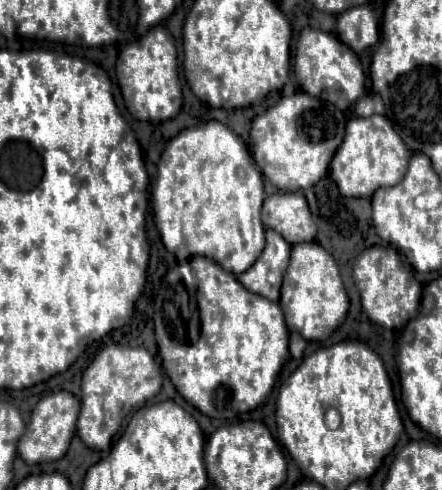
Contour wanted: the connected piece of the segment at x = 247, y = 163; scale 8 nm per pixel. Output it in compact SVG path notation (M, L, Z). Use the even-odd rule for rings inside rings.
M216 120L200 128L186 128L166 144L151 193L156 228L166 250L178 260L188 260L196 255L206 256L216 260L224 270L242 274L246 268L250 268L250 264L254 264L265 247L265 228L260 220L260 208L265 199L262 174L258 172L244 140Z

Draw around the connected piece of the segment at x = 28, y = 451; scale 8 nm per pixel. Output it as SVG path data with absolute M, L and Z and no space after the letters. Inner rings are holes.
M56 392L40 400L32 412L30 424L18 442L18 454L28 464L40 464L40 462L54 462L62 458L70 446L70 440L76 432L76 420L80 412L80 400L70 392Z

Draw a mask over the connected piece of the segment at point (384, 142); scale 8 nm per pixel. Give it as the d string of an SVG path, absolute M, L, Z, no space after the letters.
M372 114L368 118L352 118L346 124L346 136L334 160L330 162L330 176L346 198L370 198L378 188L394 186L406 174L410 152L396 134L386 116Z

